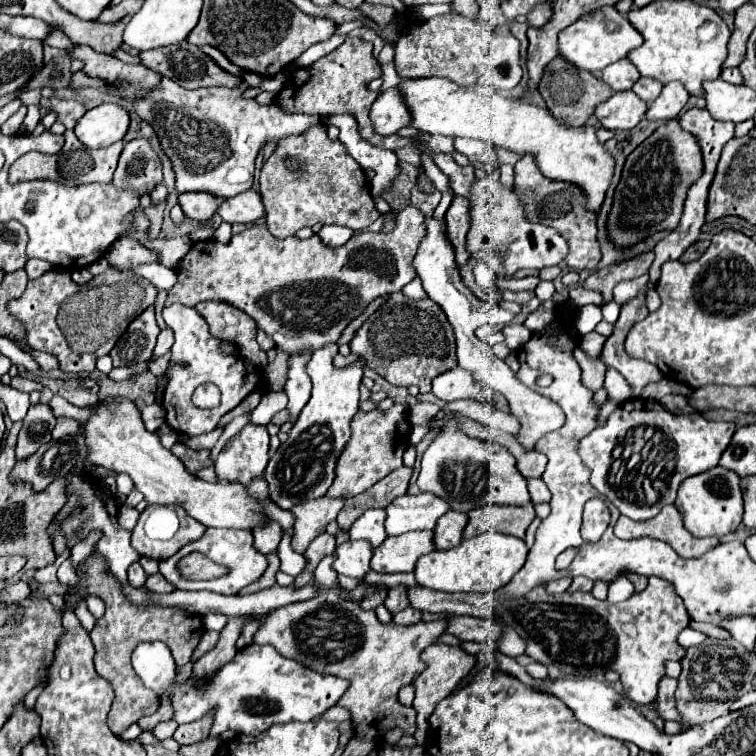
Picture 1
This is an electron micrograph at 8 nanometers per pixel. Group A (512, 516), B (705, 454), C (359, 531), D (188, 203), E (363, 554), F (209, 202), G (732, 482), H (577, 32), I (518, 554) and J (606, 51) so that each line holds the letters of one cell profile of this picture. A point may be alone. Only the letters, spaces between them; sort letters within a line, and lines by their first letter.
A
B
C
D F
E
G
H J
I

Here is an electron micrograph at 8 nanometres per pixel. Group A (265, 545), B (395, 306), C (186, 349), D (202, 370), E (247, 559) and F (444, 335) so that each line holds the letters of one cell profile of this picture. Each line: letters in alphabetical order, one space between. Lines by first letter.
A
B F
C D
E

